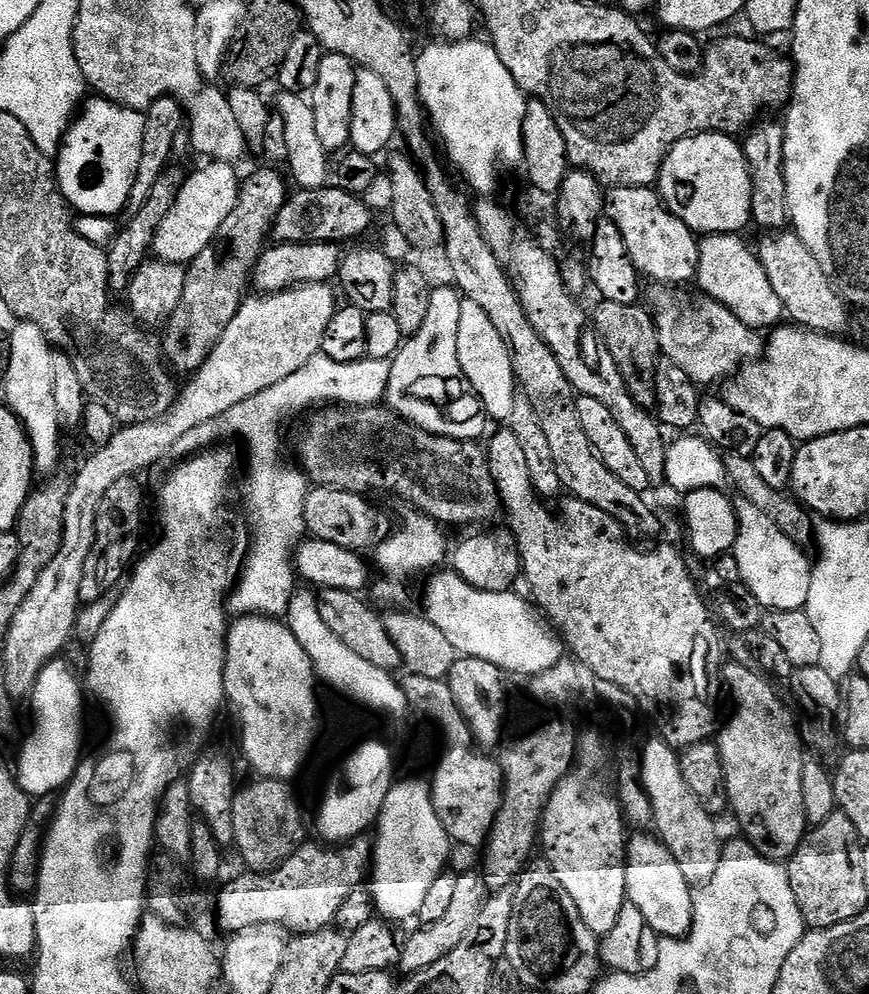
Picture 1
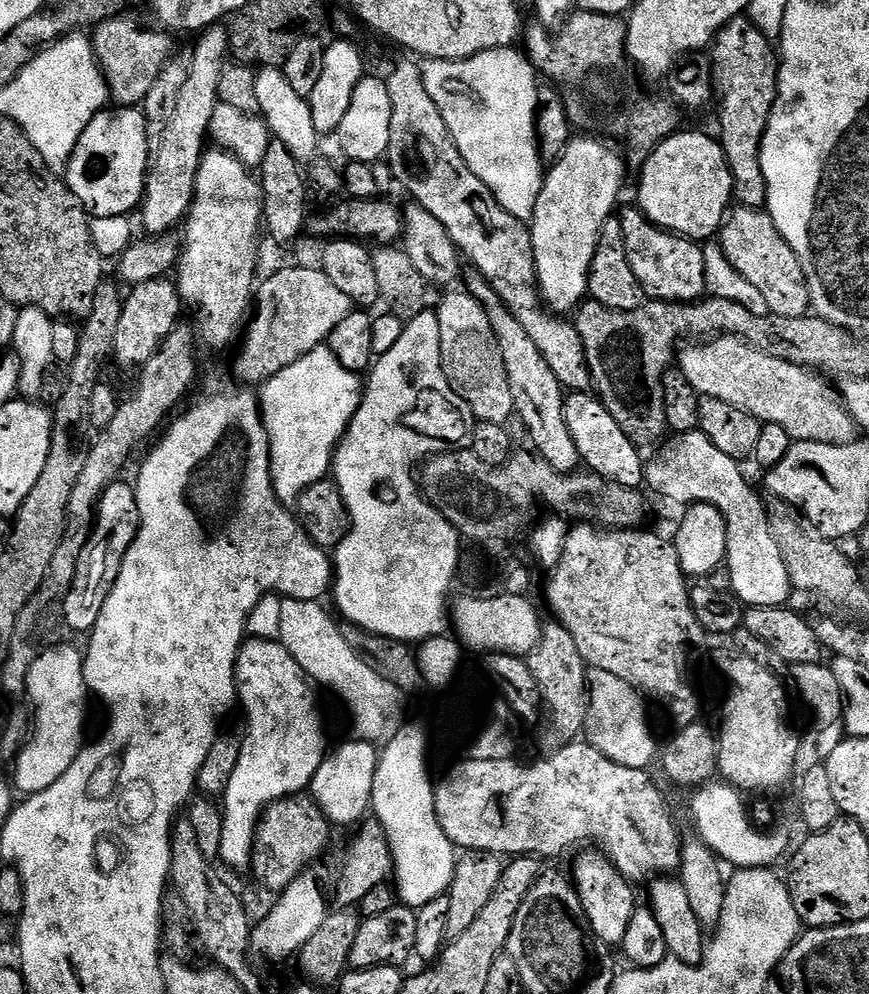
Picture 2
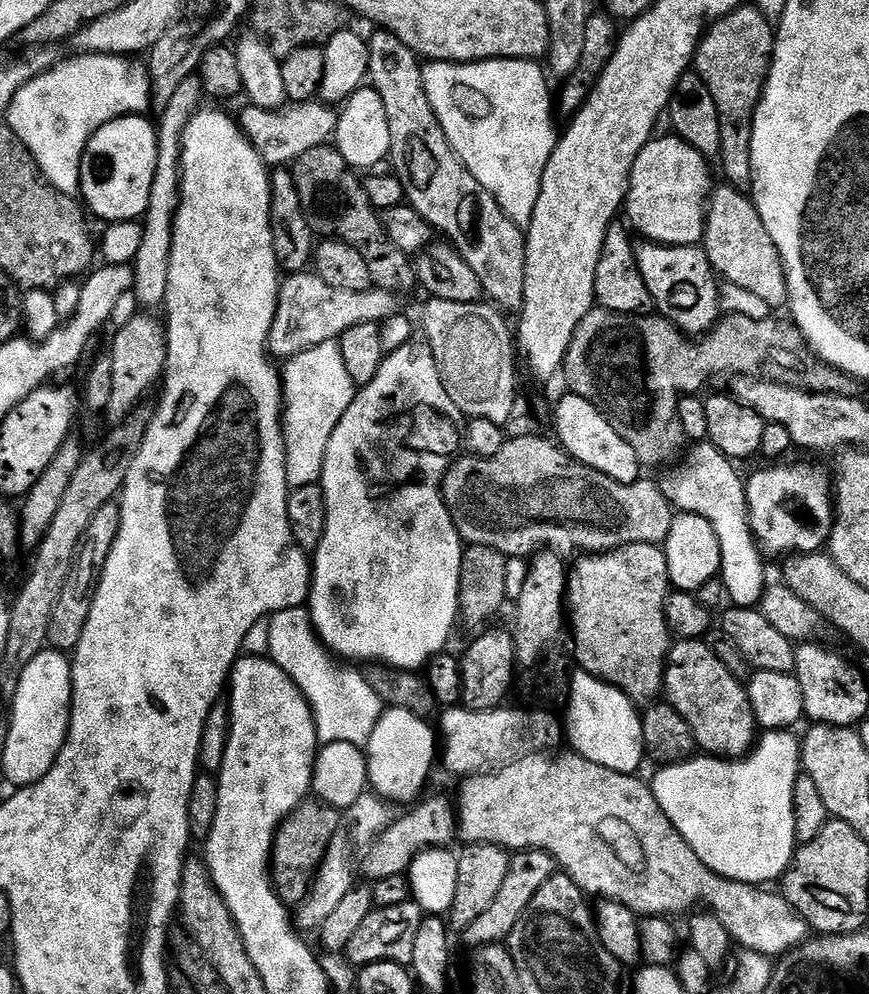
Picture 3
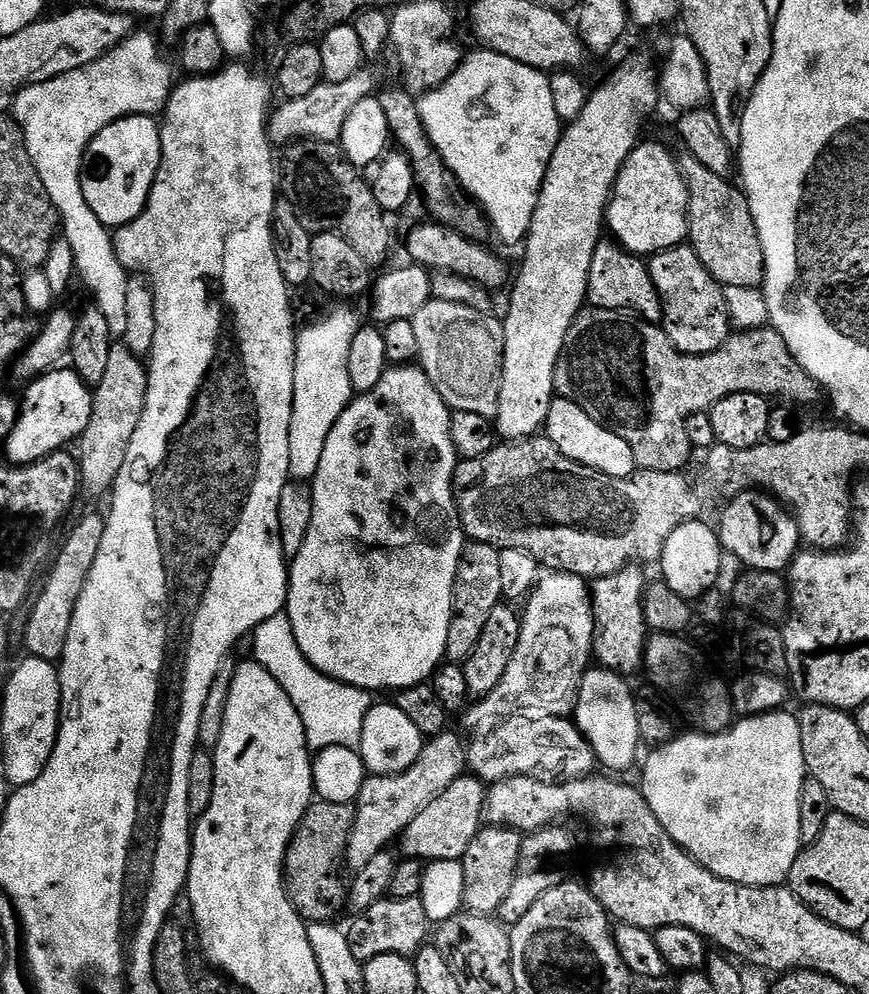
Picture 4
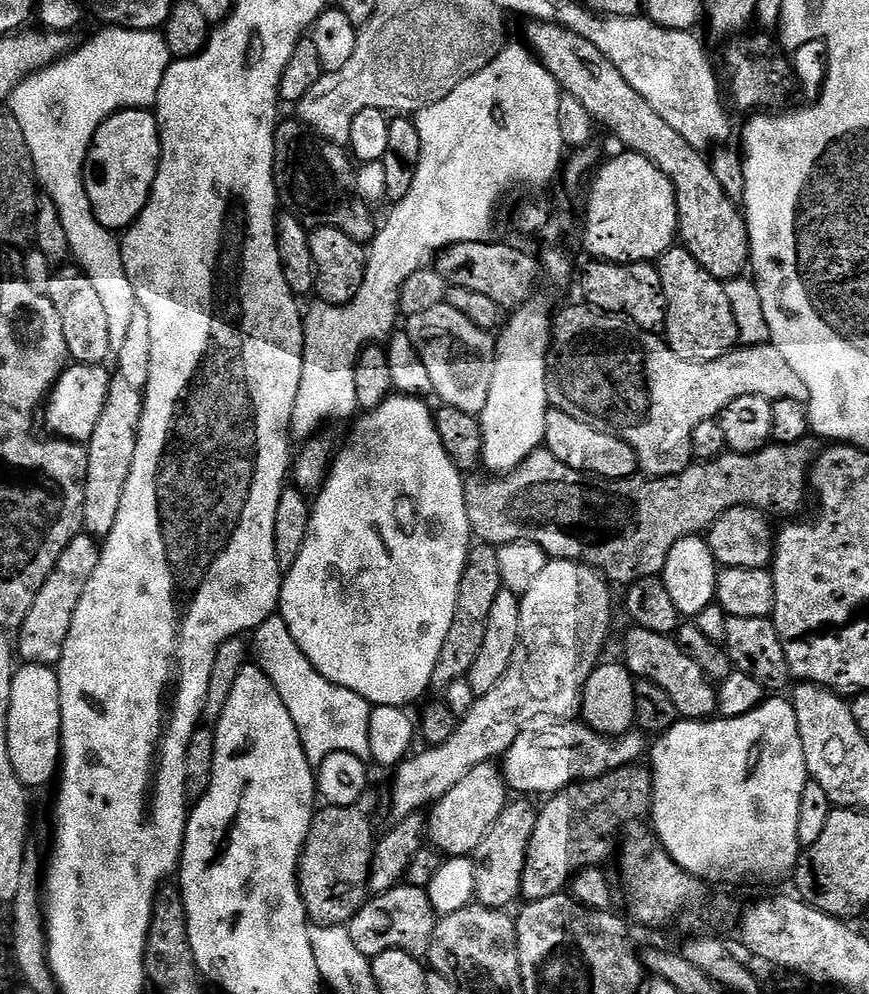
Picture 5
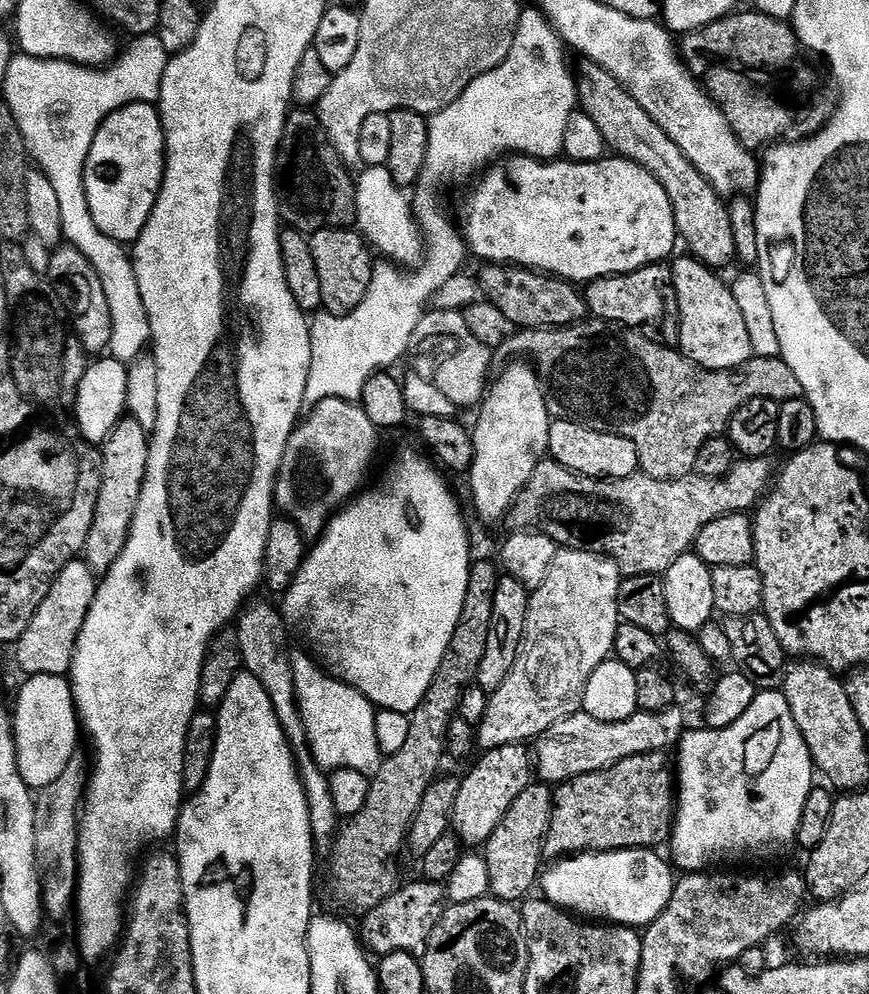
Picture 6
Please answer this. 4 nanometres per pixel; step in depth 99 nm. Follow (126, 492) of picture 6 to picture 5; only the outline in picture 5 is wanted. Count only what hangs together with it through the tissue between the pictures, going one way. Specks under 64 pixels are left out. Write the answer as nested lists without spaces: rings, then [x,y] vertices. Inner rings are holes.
[[[109,379],[106,406],[102,406],[102,418],[98,418],[98,426],[94,426],[94,434],[86,442],[88,465],[86,498],[82,506],[83,531],[93,538],[107,538],[110,530],[114,530],[118,506],[122,506],[126,478],[130,478],[130,466],[134,462],[134,450],[138,446],[138,430],[143,409],[144,398],[139,389],[130,386],[125,380]]]

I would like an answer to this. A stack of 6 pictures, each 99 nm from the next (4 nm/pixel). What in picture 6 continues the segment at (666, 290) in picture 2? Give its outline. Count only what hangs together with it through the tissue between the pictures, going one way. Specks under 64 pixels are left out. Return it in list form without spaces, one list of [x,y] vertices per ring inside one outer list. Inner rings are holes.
[[[691,254],[683,255],[677,255],[670,264],[672,285],[676,291],[680,311],[679,351],[700,368],[730,370],[742,366],[752,359],[753,354],[750,333],[746,330],[746,321],[738,311],[738,302],[734,302],[731,287],[727,283],[723,284],[716,277],[719,275],[707,264]]]

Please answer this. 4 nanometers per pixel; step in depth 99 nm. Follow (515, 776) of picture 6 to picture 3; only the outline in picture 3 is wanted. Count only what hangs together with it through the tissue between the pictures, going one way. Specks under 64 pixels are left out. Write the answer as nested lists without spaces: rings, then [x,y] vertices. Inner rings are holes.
[[[432,796],[417,803],[412,816],[393,819],[392,824],[362,857],[362,872],[375,882],[382,878],[390,878],[393,874],[405,874],[411,869],[412,863],[432,848],[447,849],[448,844],[458,840],[458,808],[448,796]]]

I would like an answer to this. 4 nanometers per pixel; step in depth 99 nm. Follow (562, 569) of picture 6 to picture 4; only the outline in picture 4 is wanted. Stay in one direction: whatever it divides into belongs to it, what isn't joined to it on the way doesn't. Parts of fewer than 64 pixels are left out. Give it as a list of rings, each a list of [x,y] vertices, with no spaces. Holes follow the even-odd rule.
[[[549,571],[532,589],[524,606],[518,650],[514,650],[514,658],[510,658],[510,666],[506,666],[502,682],[498,682],[498,686],[494,686],[494,690],[490,690],[486,698],[475,701],[463,713],[465,726],[473,728],[476,734],[493,732],[498,725],[505,720],[514,719],[515,716],[543,714],[568,718],[575,713],[579,702],[579,688],[584,686],[584,677],[590,668],[588,660],[590,664],[594,656],[592,643],[596,637],[596,623],[592,613],[592,589],[589,581],[569,572]],[[445,730],[425,743],[418,760],[409,769],[393,776],[365,775],[362,790],[354,801],[356,817],[348,839],[346,864],[353,873],[370,863],[374,854],[385,851],[388,843],[404,835],[406,826],[438,798],[459,776],[466,772],[466,744],[453,730]]]

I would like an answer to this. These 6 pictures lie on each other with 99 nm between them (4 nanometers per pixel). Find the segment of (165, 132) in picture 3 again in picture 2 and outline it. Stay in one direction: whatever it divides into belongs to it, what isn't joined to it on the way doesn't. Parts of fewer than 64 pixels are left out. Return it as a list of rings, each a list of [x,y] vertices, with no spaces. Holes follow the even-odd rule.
[[[213,26],[199,33],[196,49],[190,52],[190,74],[186,74],[186,82],[178,97],[178,106],[166,134],[162,134],[162,142],[154,149],[148,166],[148,180],[144,184],[144,198],[138,216],[144,219],[147,235],[160,238],[188,215],[192,200],[196,197],[196,179],[200,163],[206,151],[206,141],[210,136],[212,119],[218,98],[218,82],[222,79],[222,70],[230,56],[228,28]]]

